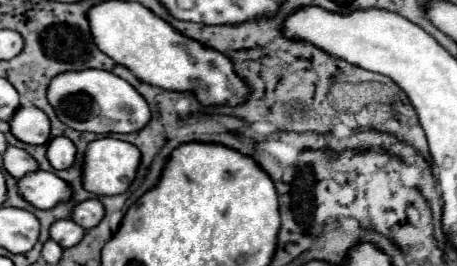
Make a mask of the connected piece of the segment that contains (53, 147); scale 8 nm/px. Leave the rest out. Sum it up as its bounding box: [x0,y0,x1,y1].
[46,136,76,170]

